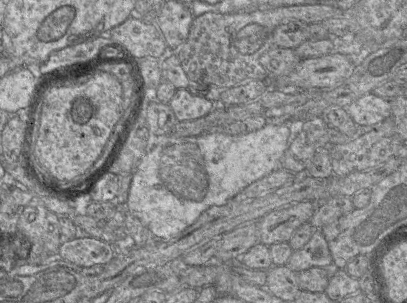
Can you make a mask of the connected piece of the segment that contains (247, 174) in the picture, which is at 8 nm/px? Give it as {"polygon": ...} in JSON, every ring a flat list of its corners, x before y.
{"polygon":[[266,123,259,130,239,135,208,131,198,136,164,134,153,137,150,148,132,173,125,207,149,230,152,238,169,240,195,223,208,208,226,204,247,186,280,168,293,135,294,125]]}

